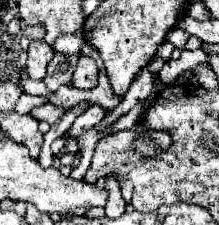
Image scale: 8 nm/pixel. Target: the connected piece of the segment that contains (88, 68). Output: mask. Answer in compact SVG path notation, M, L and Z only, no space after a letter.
M81 54L77 68L71 76L71 86L87 90L87 88L95 88L97 86L97 76L99 76L99 68L95 64L95 60L91 56Z

